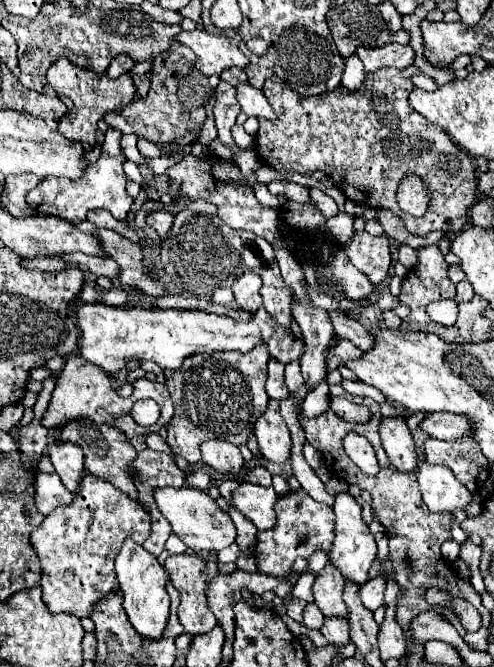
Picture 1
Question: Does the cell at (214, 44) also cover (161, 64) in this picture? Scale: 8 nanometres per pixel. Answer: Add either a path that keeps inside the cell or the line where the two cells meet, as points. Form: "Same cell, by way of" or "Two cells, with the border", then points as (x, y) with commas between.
Two cells, with the border (176, 40), (182, 43), (182, 45), (189, 47), (196, 54), (196, 69), (199, 69), (204, 75), (209, 76)

